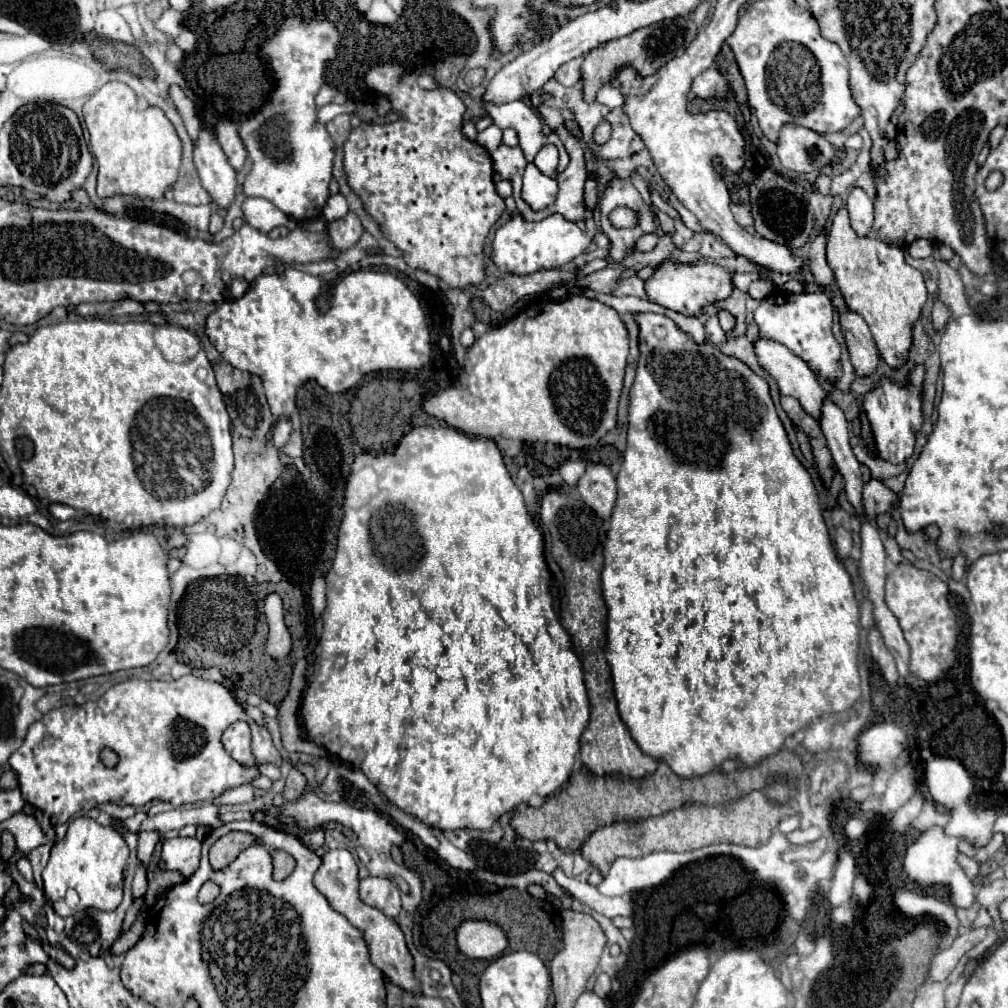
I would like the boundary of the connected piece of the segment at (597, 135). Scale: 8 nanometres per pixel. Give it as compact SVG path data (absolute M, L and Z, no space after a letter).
M601 122L601 124L595 128L595 132L593 132L593 142L599 144L599 146L603 146L603 144L609 140L609 136L611 136L611 128L609 128L609 124Z

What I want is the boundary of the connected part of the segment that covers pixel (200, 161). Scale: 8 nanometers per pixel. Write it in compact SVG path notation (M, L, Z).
M201 126L195 140L195 166L203 188L219 208L227 210L235 196L235 170L229 160L225 160L225 152L221 152L221 144L217 144L213 130L205 126Z

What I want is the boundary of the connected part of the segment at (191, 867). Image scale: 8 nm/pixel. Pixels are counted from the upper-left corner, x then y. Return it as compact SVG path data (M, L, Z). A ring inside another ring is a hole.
M171 838L163 842L159 868L161 870L179 870L185 878L189 878L197 866L201 856L201 842L197 838Z

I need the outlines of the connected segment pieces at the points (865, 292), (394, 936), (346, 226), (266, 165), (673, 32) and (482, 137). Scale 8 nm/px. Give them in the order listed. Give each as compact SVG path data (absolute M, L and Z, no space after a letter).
M843 206L837 210L831 224L827 238L827 262L835 272L835 284L843 292L847 306L865 318L883 360L893 368L901 366L907 360L911 346L911 326L919 318L927 300L927 288L921 272L905 262L903 248L885 244L871 236L857 236Z
M339 848L339 850L333 850L333 852L329 850L323 856L323 864L317 870L313 882L315 882L317 890L329 900L329 904L337 912L347 916L353 926L363 930L363 936L365 936L365 940L369 944L371 962L385 976L389 976L389 980L393 980L393 984L397 984L399 988L405 988L405 992L417 992L417 996L423 994L421 992L421 982L415 978L415 972L413 972L413 956L411 956L411 952L409 952L409 948L405 944L405 936L403 936L399 924L395 920L389 920L377 908L371 908L371 906L367 906L367 904L363 904L359 900L359 894L357 894L357 884L359 884L357 862L355 862L353 854L347 848Z
M347 214L341 220L335 220L329 224L329 242L333 252L345 252L353 248L363 234L363 226L355 214Z
M287 18L283 22L283 28L279 28L275 36L269 38L265 46L259 50L259 54L269 62L275 78L279 80L277 88L271 94L269 102L259 112L239 126L239 136L243 138L243 144L253 160L253 168L245 176L245 182L243 182L243 192L247 196L261 196L273 202L279 210L283 210L295 220L317 218L329 198L333 140L327 134L325 126L315 122L317 110L315 110L313 98L323 86L323 74L325 74L327 60L333 60L337 56L337 44L339 44L339 34L331 22L325 22L325 20L305 22L301 18Z
M677 16L673 20L665 20L665 22L657 22L657 24L639 28L639 30L631 32L629 36L623 36L623 38L609 40L605 44L599 44L597 48L593 48L585 56L585 62L581 66L583 80L585 80L585 88L583 88L585 102L595 102L597 90L611 80L611 76L613 76L613 72L617 68L621 68L625 64L633 64L641 76L649 76L657 68L661 68L665 62L669 62L671 58L681 56L687 50L687 46L693 42L695 36L697 36L695 22Z
M491 124L489 128L485 128L485 130L479 132L477 142L479 142L481 146L485 146L489 152L495 152L497 146L501 144L501 128L495 126L495 124Z

